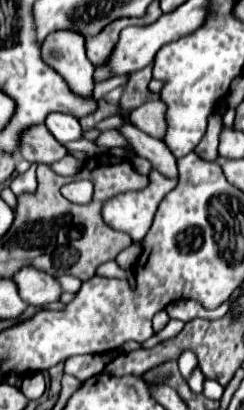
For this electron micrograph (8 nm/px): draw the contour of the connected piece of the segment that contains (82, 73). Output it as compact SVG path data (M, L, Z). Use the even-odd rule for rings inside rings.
M54 32L52 36L48 36L42 44L42 56L46 60L48 66L56 68L56 72L60 72L60 76L64 76L64 80L68 82L70 90L82 98L92 98L92 90L94 90L94 64L88 60L86 50L84 50L84 36L76 36L76 32Z

